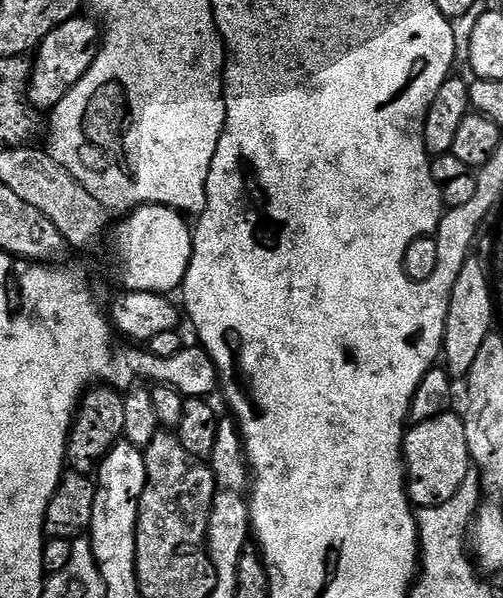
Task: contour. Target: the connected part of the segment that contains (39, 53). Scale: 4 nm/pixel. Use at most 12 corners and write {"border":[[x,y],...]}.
{"border":[[73,16],[34,50],[27,100],[50,111],[89,71],[101,44]]}

